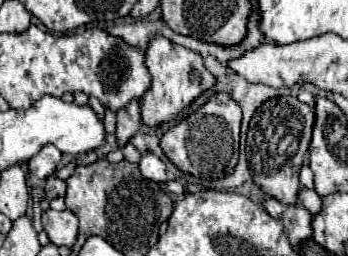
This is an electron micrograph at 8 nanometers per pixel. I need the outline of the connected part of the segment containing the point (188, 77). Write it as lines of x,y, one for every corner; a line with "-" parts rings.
163,37
151,39
145,55
145,65
153,79
151,89
143,95
143,101
141,101
141,117
147,127
157,127
161,123
173,121
201,93
215,87
215,77
207,71
199,53
185,49
181,45
173,45
169,39
163,39

